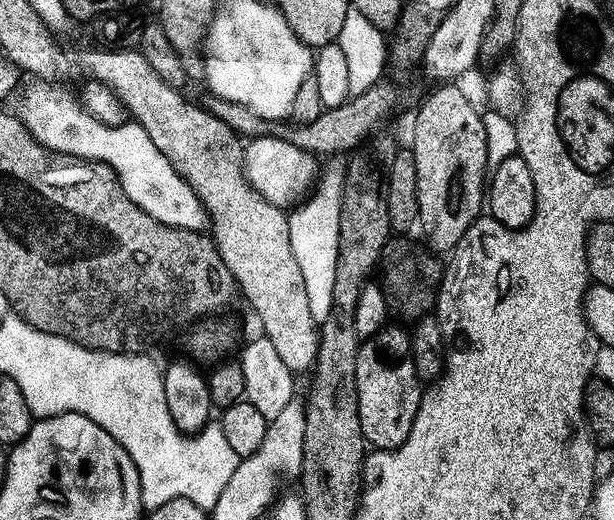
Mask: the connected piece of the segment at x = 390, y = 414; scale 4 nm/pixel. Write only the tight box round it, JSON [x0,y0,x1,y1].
[355,326,423,450]

